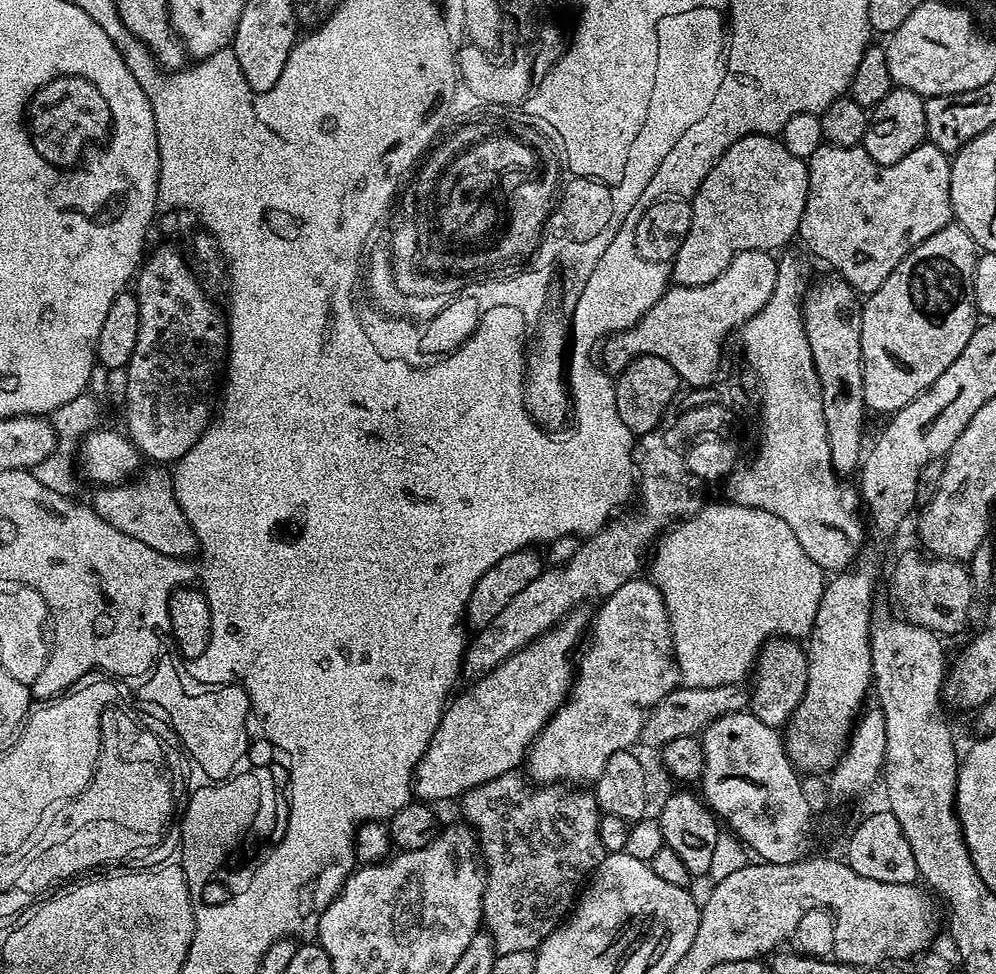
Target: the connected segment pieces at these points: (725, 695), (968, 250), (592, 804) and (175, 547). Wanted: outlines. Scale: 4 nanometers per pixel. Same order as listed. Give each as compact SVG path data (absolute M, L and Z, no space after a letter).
M743 683L714 686L713 688L689 688L677 686L662 702L658 702L648 710L644 719L644 728L640 731L639 743L649 744L653 750L664 747L666 742L674 742L674 738L696 736L703 732L710 721L722 718L726 714L743 712L749 707L750 692Z
M955 222L947 224L938 234L930 234L917 248L910 250L898 266L878 286L876 292L863 301L860 314L862 326L862 362L864 363L864 407L869 413L885 412L891 414L906 406L918 394L941 376L966 350L970 334L974 334L978 323L976 299L974 298L974 270L978 259L978 249L974 238L966 234L962 225Z
M519 771L502 774L482 786L474 786L458 800L460 812L465 816L461 817L478 833L478 852L486 869L482 924L495 940L497 953L539 948L569 915L582 885L606 855L598 834L602 813L591 791L577 790L563 783L533 786L520 775Z
M152 466L148 476L136 479L97 487L90 501L92 511L98 513L107 524L114 526L114 530L150 546L150 550L158 550L177 558L195 557L198 547L196 532L188 523L182 506L176 501L171 475L163 467Z

